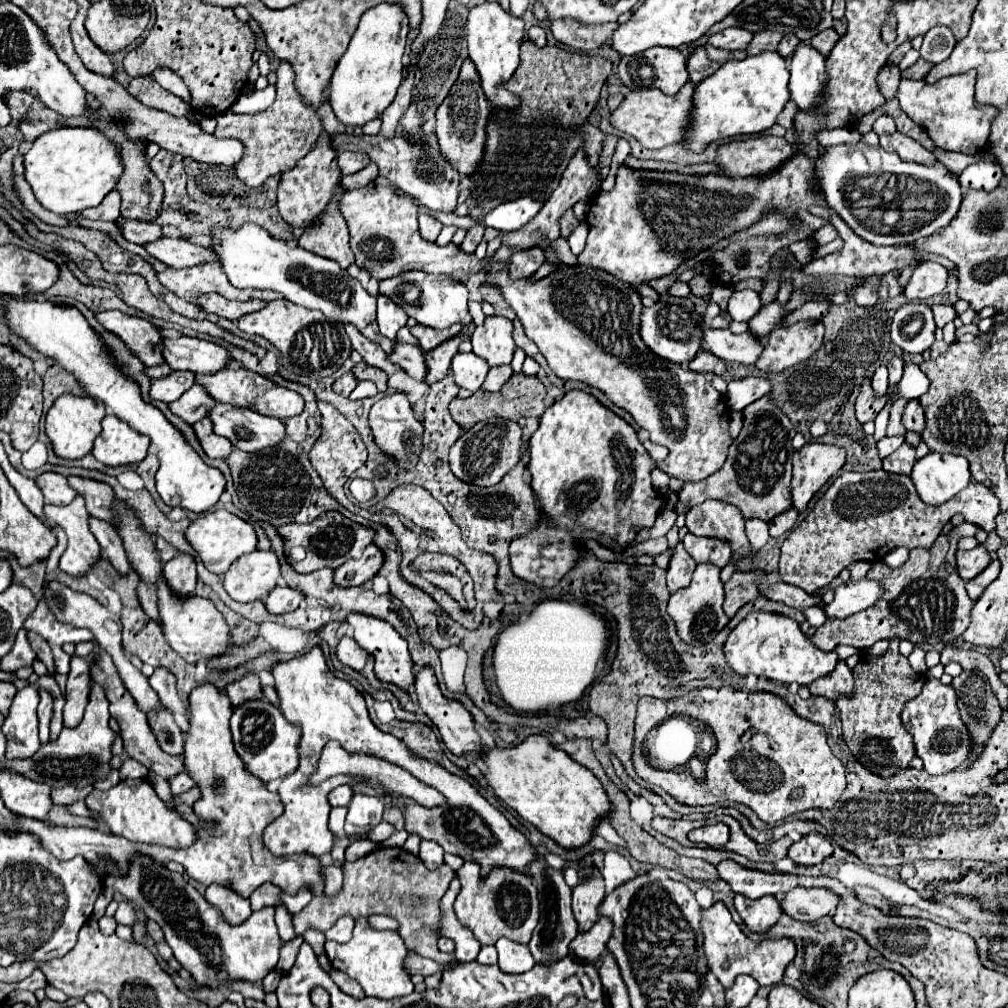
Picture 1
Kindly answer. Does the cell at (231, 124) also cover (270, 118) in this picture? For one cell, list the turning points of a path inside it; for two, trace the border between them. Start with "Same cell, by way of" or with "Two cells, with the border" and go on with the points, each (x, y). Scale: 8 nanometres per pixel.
Same cell, by way of (252, 124)

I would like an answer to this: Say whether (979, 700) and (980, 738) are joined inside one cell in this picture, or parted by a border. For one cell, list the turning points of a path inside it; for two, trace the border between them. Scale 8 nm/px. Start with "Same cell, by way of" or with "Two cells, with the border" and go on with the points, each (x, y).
Same cell, by way of (980, 719)

